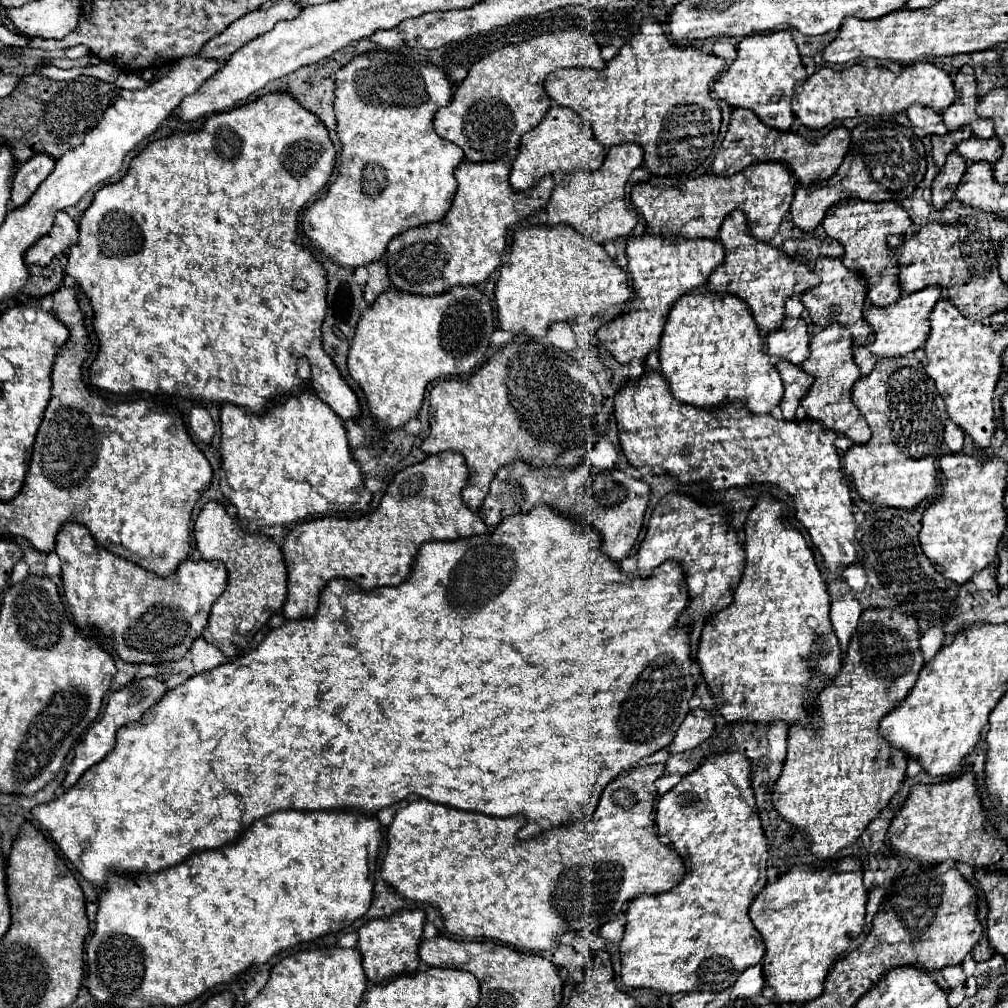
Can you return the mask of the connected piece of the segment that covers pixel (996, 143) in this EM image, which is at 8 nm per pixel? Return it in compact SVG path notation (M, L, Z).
M969 137L967 141L961 141L957 145L957 153L963 155L967 161L987 161L993 165L999 161L1003 153L1003 143L997 137L991 139Z

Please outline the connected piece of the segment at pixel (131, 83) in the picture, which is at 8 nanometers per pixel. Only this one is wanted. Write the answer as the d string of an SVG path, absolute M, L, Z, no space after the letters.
M121 73L119 79L115 81L115 85L119 85L121 89L143 89L147 83L141 77L137 77L135 73Z

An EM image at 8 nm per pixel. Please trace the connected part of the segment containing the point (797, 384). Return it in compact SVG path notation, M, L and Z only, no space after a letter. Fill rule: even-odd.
M779 359L777 371L779 371L779 375L785 383L785 393L783 393L783 399L781 399L779 407L781 407L785 419L795 419L795 411L799 407L799 401L811 389L815 377L805 373L801 367L789 363L787 359Z

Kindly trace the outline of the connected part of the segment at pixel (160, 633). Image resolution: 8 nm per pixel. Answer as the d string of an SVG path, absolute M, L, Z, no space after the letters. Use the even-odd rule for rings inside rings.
M65 523L57 533L55 553L61 559L61 579L63 579L63 591L69 603L69 609L77 621L77 625L83 627L97 627L103 635L111 637L113 647L117 649L119 657L125 657L129 663L163 663L163 661L177 661L181 659L191 643L201 637L207 617L211 611L211 605L215 599L225 591L227 583L227 569L221 561L183 561L177 571L171 577L159 577L143 567L139 567L133 561L127 561L105 547L101 547L89 529L79 523Z

